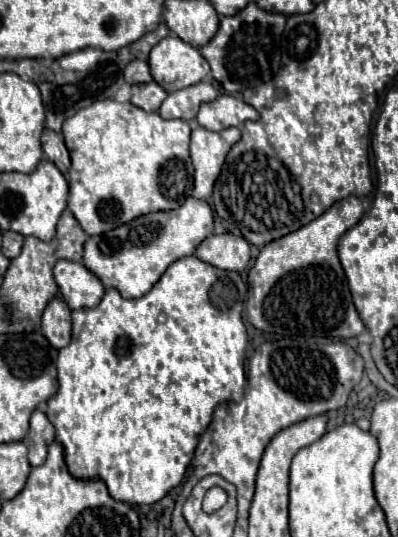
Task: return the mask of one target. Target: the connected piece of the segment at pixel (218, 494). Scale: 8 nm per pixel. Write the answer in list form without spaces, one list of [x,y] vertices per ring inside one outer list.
[[[213,486],[213,488],[205,494],[203,510],[205,510],[205,512],[213,512],[213,510],[221,508],[225,502],[227,502],[227,492],[225,492],[221,486]]]

